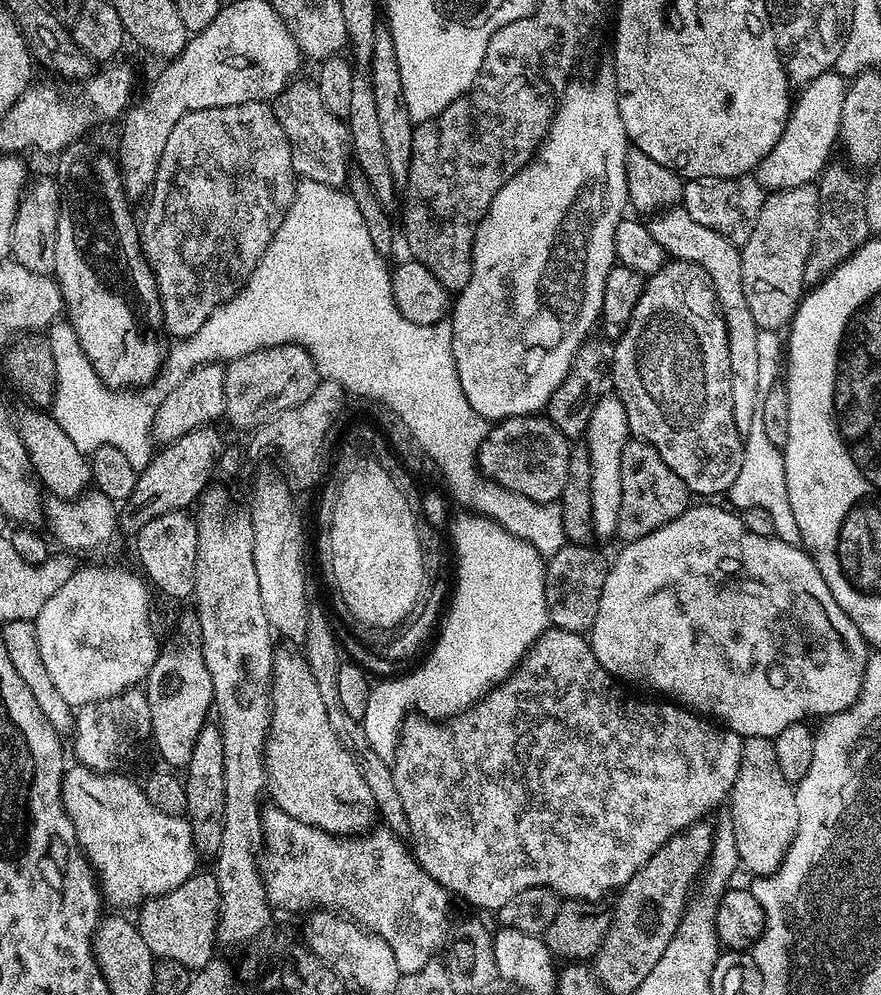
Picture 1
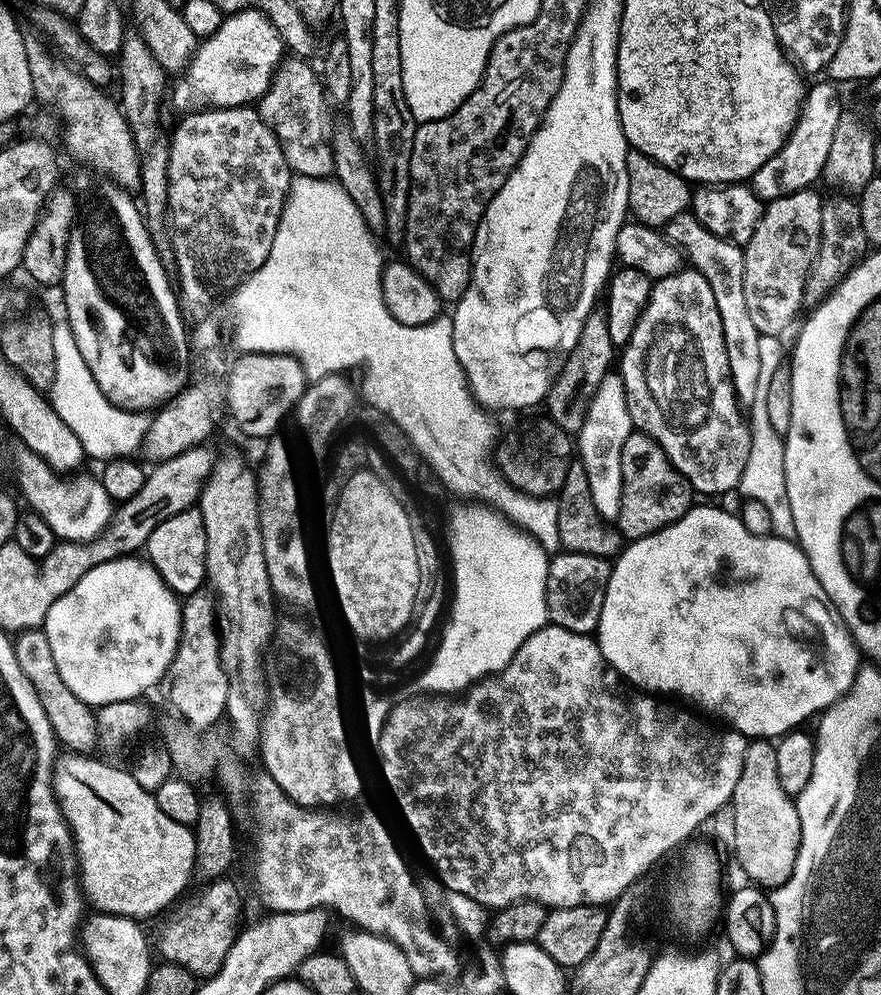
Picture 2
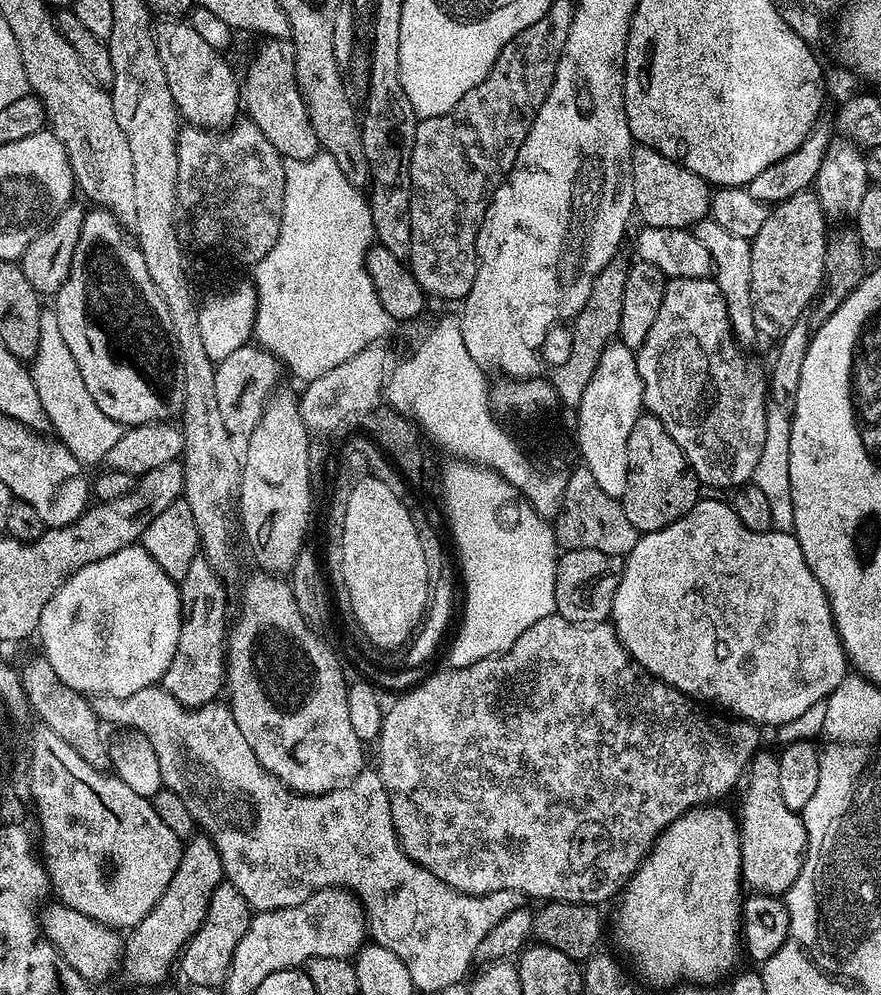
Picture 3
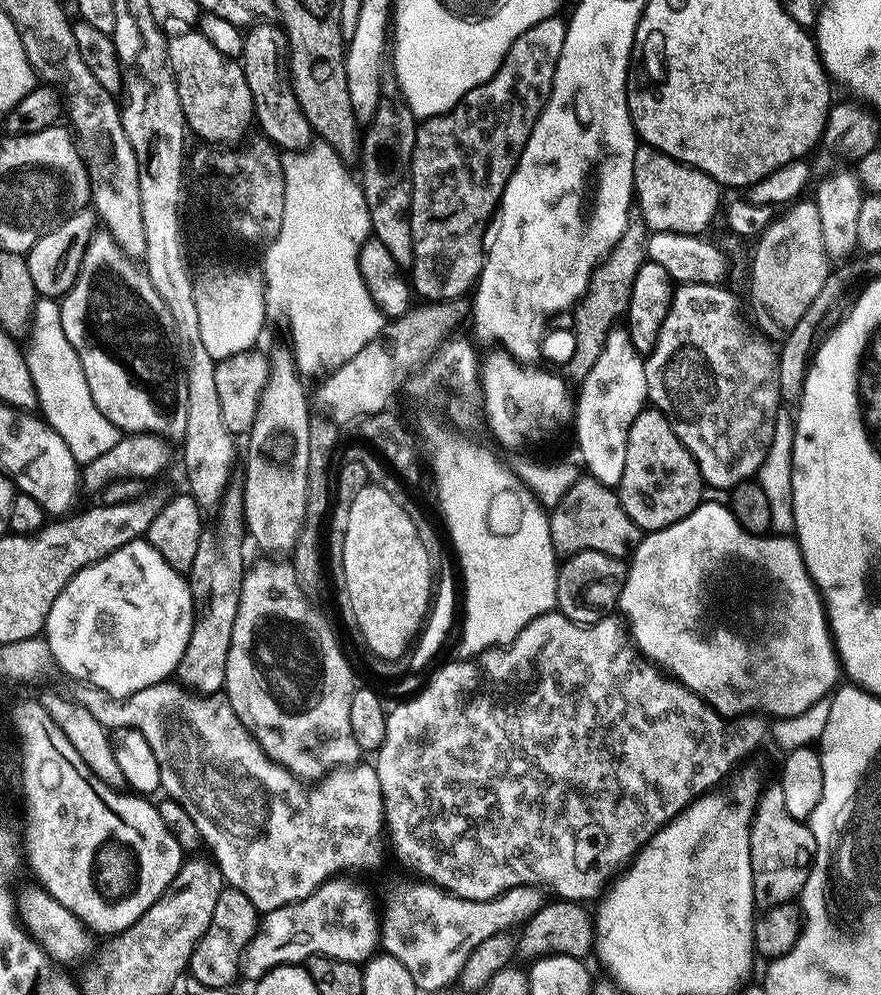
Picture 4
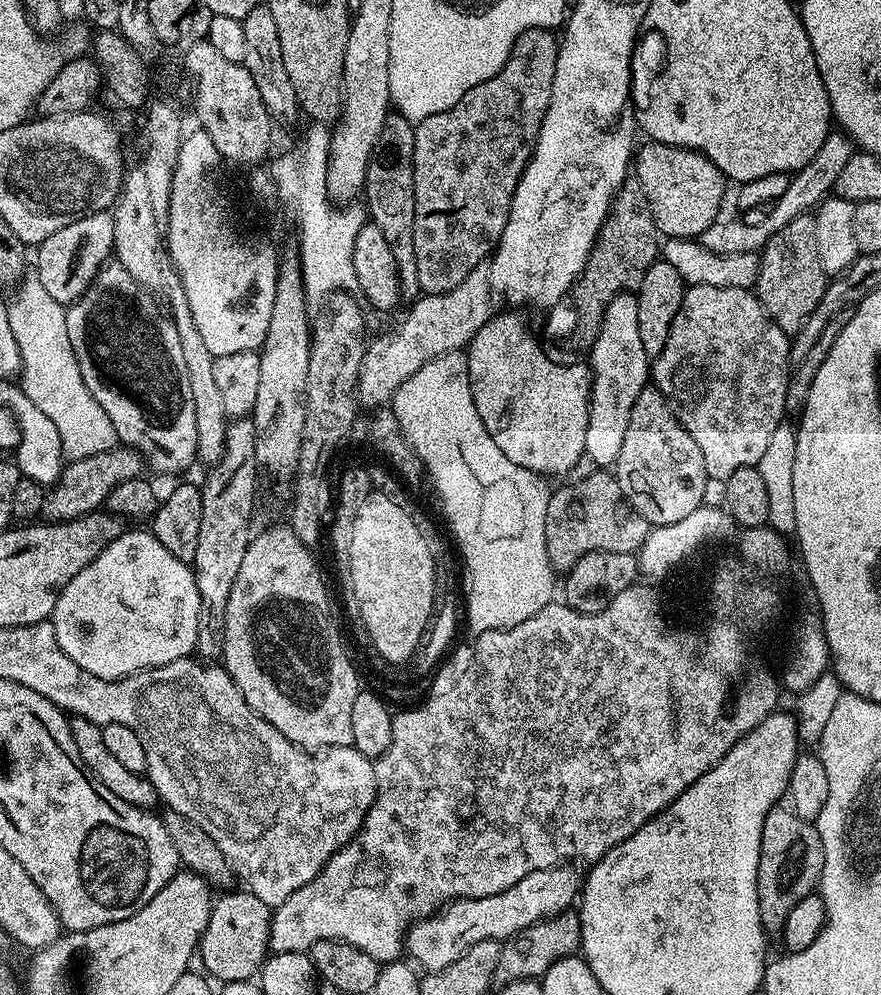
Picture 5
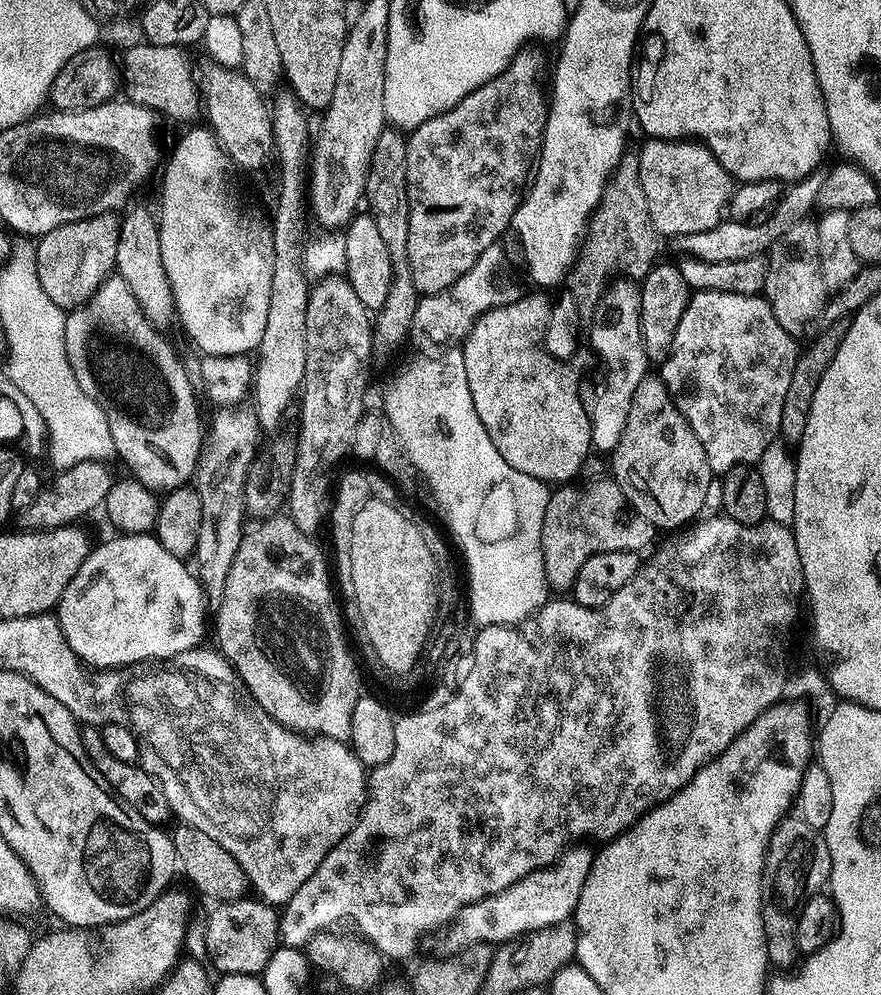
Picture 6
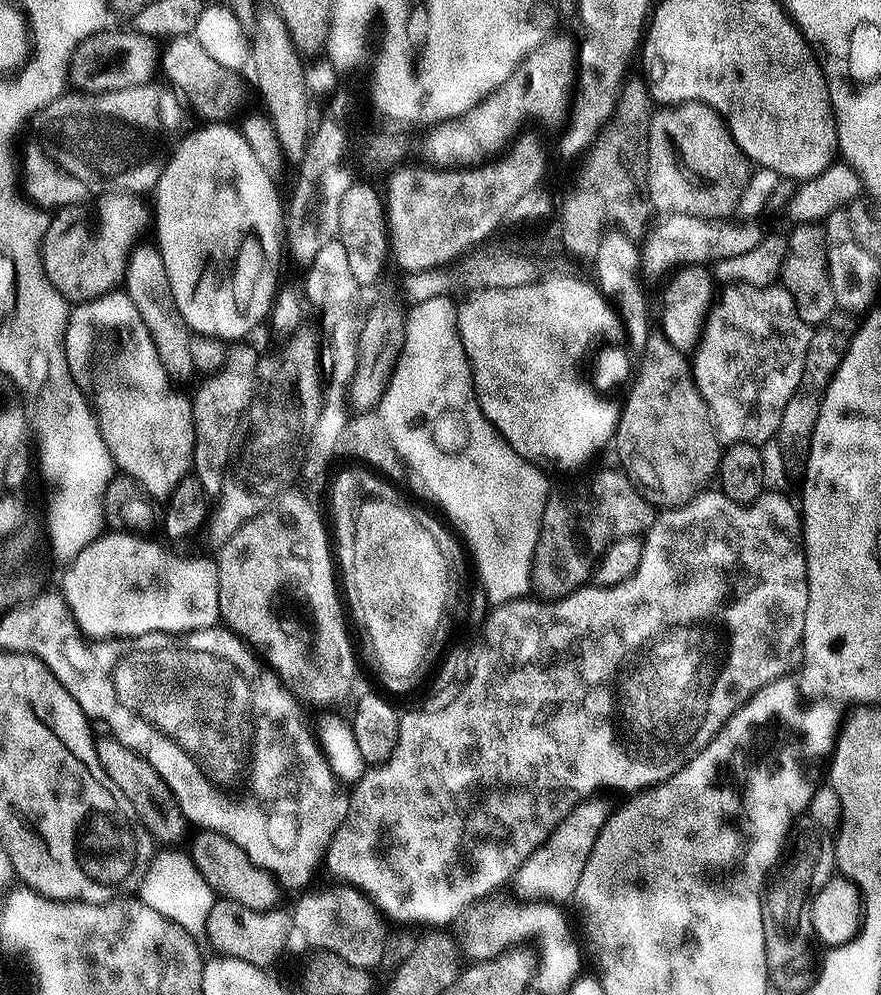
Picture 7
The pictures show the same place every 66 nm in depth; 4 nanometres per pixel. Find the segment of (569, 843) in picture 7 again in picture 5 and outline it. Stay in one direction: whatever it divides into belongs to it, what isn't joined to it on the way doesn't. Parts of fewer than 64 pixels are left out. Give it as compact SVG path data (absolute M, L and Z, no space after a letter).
M557 866L538 870L496 896L445 903L435 914L419 919L409 927L404 937L407 959L421 969L424 967L425 973L440 972L450 966L450 962L458 962L458 958L462 958L462 954L478 942L503 942L539 920L569 911L582 888L581 874L579 876L572 868L575 867Z

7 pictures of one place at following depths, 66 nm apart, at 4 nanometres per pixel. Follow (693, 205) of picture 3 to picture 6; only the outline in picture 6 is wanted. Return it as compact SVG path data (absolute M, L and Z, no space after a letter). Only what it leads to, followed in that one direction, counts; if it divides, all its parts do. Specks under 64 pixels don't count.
M648 138L638 148L642 190L646 190L650 218L661 237L675 238L716 228L725 219L734 191L734 177L703 143L691 139Z

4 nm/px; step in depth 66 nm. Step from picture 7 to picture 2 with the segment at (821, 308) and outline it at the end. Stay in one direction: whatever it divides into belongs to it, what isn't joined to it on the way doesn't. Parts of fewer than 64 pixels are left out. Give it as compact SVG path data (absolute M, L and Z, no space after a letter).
M803 188L794 194L786 194L777 200L769 200L764 205L764 213L758 222L758 230L754 230L754 234L750 238L748 244L743 245L744 249L744 265L746 266L746 306L750 309L750 318L754 322L754 326L759 330L761 337L776 336L779 332L784 332L796 320L796 315L800 312L800 307L806 304L806 289L808 286L808 278L812 274L812 267L816 261L816 255L820 249L820 239L822 238L822 206L824 200L822 196L816 193L812 188Z

